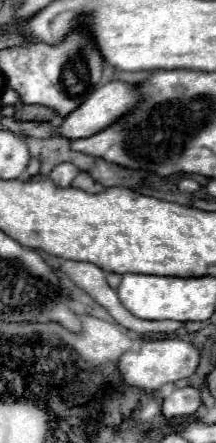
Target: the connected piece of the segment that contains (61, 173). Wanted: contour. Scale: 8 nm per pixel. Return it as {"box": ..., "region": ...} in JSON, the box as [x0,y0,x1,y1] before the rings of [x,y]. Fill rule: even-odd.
{"box":[50,163,78,187],"region":[[[60,163],[60,165],[56,165],[54,169],[52,169],[52,173],[50,173],[50,179],[54,181],[54,185],[56,187],[70,187],[70,183],[72,183],[72,179],[76,177],[76,173],[78,173],[78,169],[74,167],[74,165],[70,165],[70,163]]]}

